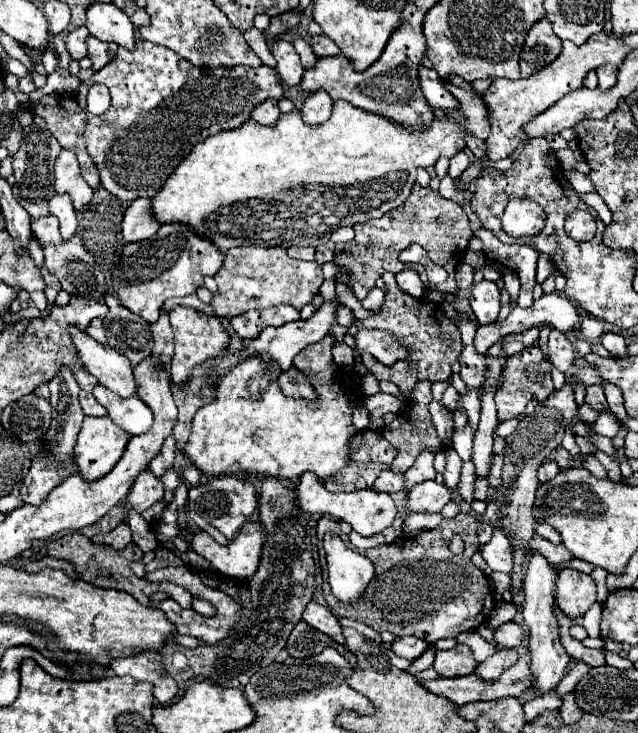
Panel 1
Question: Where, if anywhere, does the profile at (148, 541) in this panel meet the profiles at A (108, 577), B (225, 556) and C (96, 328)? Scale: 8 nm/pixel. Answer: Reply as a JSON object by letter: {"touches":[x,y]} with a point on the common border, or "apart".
{"A":{"touches":[138,546]},"B":"apart","C":"apart"}

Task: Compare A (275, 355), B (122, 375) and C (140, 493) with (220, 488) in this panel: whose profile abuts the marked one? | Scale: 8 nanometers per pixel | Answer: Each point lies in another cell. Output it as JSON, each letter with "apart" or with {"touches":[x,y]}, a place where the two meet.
{"A":"apart","B":"apart","C":"apart"}

